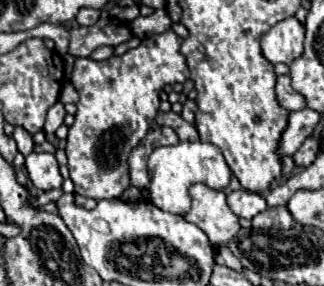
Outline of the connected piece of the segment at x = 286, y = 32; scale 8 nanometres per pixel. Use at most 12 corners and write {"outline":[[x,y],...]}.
{"outline":[[294,19],[262,35],[262,55],[290,65],[302,55],[304,27]]}

